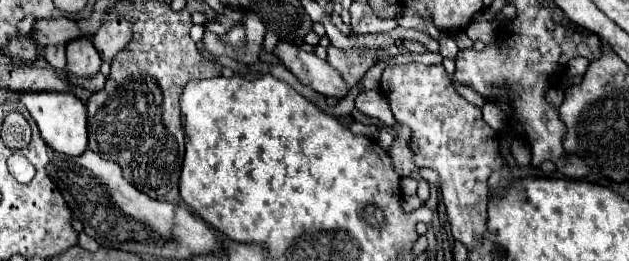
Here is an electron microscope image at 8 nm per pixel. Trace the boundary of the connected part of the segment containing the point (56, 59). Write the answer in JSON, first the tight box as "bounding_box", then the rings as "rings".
{"bounding_box":[43,45,65,71],"rings":[[[47,45],[43,51],[43,57],[55,71],[65,69],[65,47],[63,45]]]}

